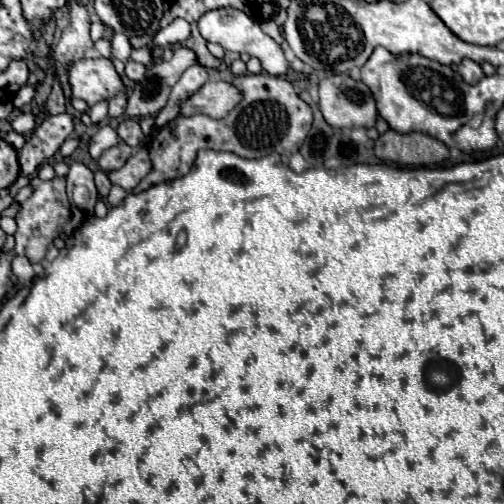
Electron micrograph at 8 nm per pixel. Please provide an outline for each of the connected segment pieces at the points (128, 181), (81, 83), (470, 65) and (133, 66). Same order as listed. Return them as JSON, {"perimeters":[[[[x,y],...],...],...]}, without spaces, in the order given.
{"perimeters":[[[[136,149],[136,153],[126,161],[124,167],[108,173],[108,179],[112,181],[112,185],[120,185],[124,191],[132,191],[150,169],[152,163],[148,159],[148,151]]],[[[80,59],[66,65],[72,95],[86,101],[88,107],[102,99],[110,99],[116,91],[124,89],[122,81],[110,59]]],[[[462,59],[460,65],[458,65],[458,73],[462,75],[462,79],[466,83],[478,83],[484,77],[482,67],[476,61],[472,61],[472,59]]],[[[128,61],[126,63],[126,75],[128,75],[128,79],[140,81],[144,77],[144,73],[146,73],[146,67],[142,63],[136,63],[136,61]]]]}

